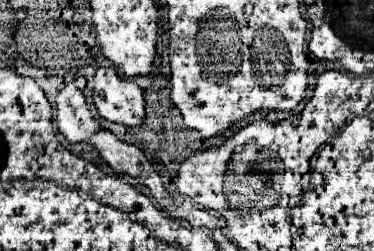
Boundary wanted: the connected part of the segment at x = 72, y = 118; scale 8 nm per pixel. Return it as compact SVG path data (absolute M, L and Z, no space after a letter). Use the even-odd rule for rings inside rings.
M66 84L56 96L56 126L68 142L88 142L90 134L102 128L74 84Z

